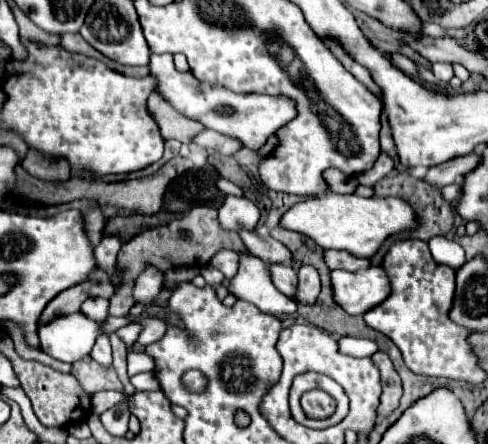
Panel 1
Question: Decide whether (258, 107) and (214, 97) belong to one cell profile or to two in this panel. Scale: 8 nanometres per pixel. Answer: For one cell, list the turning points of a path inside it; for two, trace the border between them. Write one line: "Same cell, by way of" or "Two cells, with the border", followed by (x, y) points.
Same cell, by way of (236, 100)

